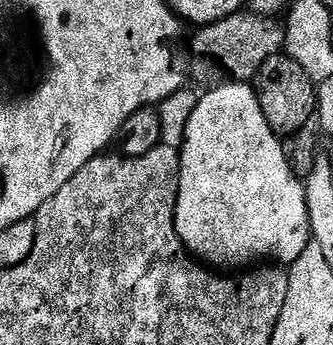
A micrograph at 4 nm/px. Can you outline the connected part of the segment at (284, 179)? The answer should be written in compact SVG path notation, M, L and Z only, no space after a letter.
M201 99L187 123L185 141L179 152L181 155L181 176L177 192L177 206L173 209L173 222L177 228L179 239L198 262L209 267L216 267L221 271L241 271L254 263L292 263L295 259L299 259L299 255L303 255L303 251L311 243L305 187L302 178L297 177L291 171L291 167L287 163L282 138L273 133L267 119L263 119L263 107L259 107L256 99L249 99L249 101L207 101L207 99Z

